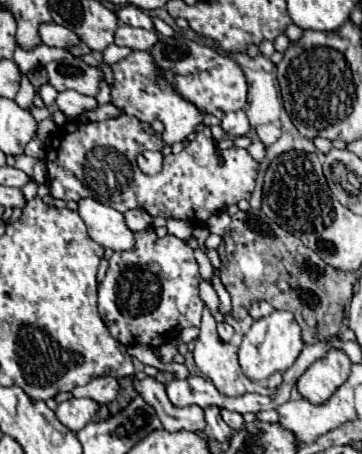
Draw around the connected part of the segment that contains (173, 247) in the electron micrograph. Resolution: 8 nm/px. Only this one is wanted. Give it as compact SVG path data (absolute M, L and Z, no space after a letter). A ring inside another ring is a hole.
M149 227L135 233L135 249L115 251L109 259L109 269L99 285L99 315L109 333L123 345L151 345L173 341L185 327L199 327L203 301L199 299L199 265L193 249L173 237L163 239Z

